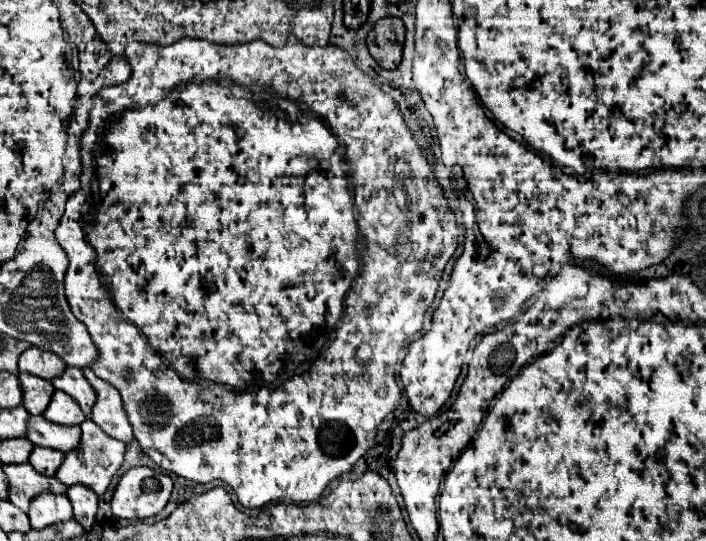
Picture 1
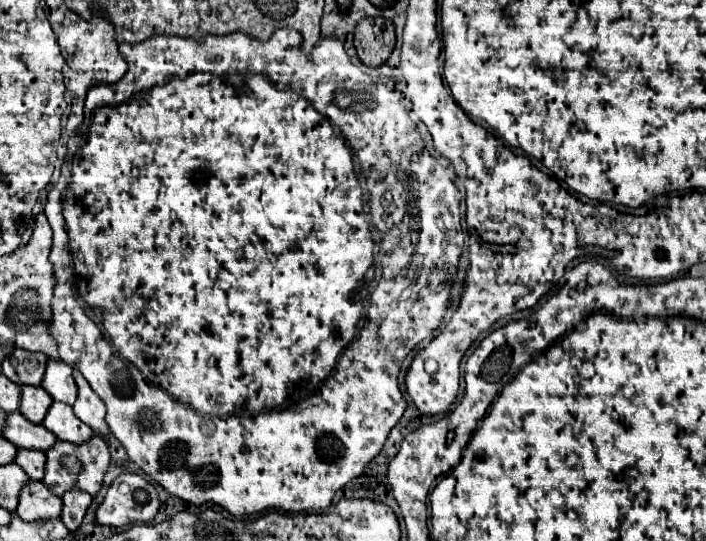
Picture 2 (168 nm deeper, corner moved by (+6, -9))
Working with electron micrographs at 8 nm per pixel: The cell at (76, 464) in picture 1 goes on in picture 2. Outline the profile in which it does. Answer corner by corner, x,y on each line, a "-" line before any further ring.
92,435
88,441
80,445
58,441
58,445
54,445
54,449
50,449
50,453
46,455
48,455
48,461
46,461
44,485
58,497
62,497
66,491
72,491
72,489
86,491
94,497
100,491
102,479
110,467
110,449
100,435

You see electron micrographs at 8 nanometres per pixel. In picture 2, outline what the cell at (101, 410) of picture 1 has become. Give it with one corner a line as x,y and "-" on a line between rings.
74,369
74,379
78,385
78,399
74,403
74,413
80,421
92,427
92,431
100,437
110,435
110,429
106,425
106,405
104,401
92,391
92,387
84,381
78,369

